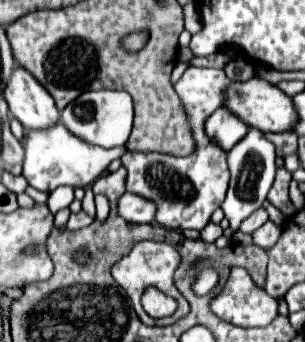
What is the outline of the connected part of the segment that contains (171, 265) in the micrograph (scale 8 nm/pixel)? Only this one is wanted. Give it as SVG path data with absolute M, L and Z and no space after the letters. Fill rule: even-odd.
M141 240L139 244L133 246L133 250L131 250L127 256L123 256L119 262L113 264L111 274L113 274L115 282L117 282L121 288L125 288L125 292L127 292L127 296L131 300L132 307L135 308L135 312L137 312L137 316L139 316L146 325L172 325L187 314L187 310L189 310L189 302L181 296L181 292L175 288L175 282L173 282L173 274L175 274L175 270L179 268L179 264L181 264L181 254L177 252L177 248L171 246L169 242L157 242L157 240ZM149 286L155 286L155 288L160 289L161 292L165 292L167 296L173 296L173 298L179 302L177 312L169 317L161 319L147 316L147 312L143 310L141 297L145 289L149 288Z

